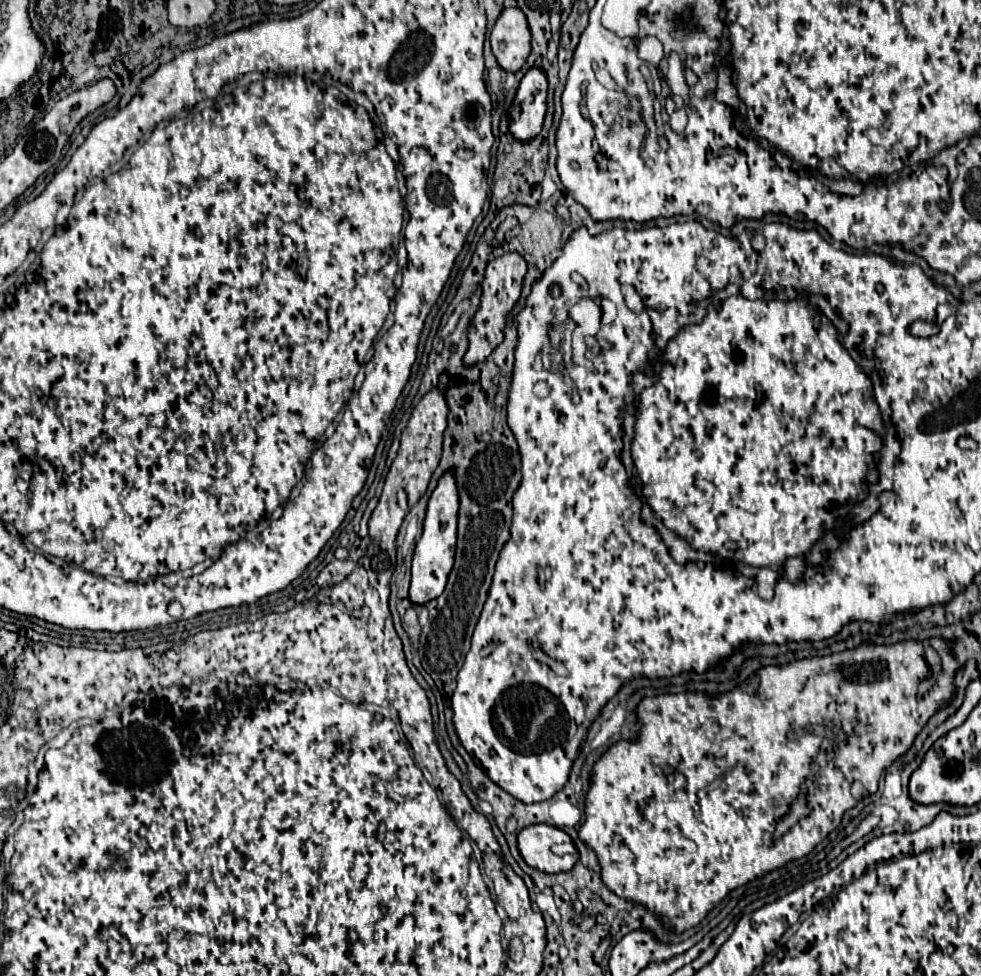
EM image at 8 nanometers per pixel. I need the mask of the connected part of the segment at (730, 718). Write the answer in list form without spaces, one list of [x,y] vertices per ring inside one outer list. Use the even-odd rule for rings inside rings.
[[[943,637],[899,641],[893,645],[863,641],[855,649],[827,657],[767,665],[761,669],[761,683],[755,695],[735,687],[719,697],[687,691],[641,699],[637,705],[637,739],[617,741],[593,765],[593,777],[585,797],[585,823],[579,829],[579,839],[597,853],[601,879],[607,889],[627,901],[643,905],[673,933],[683,933],[695,927],[735,887],[811,853],[833,829],[839,827],[843,813],[857,805],[857,799],[851,795],[853,781],[861,781],[867,793],[875,793],[883,771],[895,759],[905,755],[925,723],[953,701],[953,677],[959,669],[959,663],[953,657],[953,647],[955,639]],[[925,643],[935,647],[947,677],[943,677],[941,685],[935,685],[923,699],[917,699],[919,683],[931,677],[931,663],[925,659],[923,649]],[[873,659],[883,659],[887,663],[875,683],[855,685],[853,681],[845,681],[837,671],[843,663],[851,665]],[[823,737],[833,739],[833,747],[827,749],[829,765],[815,775],[807,797],[811,811],[783,837],[773,841],[773,801],[775,797],[795,797],[799,785],[811,773],[811,763],[819,755],[819,743],[823,743]]]

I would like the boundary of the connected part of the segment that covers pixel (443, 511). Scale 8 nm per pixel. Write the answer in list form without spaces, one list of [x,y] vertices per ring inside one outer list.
[[[449,469],[443,473],[439,479],[429,505],[427,505],[427,517],[425,517],[425,527],[423,535],[415,545],[415,555],[413,555],[413,569],[411,569],[411,589],[409,589],[409,599],[415,605],[425,605],[427,601],[439,597],[445,589],[447,577],[453,569],[455,563],[455,543],[457,543],[457,519],[459,519],[459,495],[457,495],[457,481],[455,481],[455,471]]]

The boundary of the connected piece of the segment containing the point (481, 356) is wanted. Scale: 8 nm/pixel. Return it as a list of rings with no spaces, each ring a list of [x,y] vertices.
[[[505,253],[503,257],[497,257],[487,265],[485,279],[483,279],[483,297],[481,307],[473,319],[473,325],[469,327],[469,349],[465,353],[465,365],[475,365],[485,361],[497,345],[505,339],[505,321],[511,309],[517,305],[523,289],[523,277],[527,273],[527,261],[519,253]]]

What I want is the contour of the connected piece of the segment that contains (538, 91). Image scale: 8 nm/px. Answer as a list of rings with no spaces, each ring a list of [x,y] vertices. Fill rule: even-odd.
[[[531,67],[515,95],[515,105],[521,109],[519,119],[511,123],[511,133],[519,141],[533,139],[541,133],[547,101],[547,75],[539,67]]]

